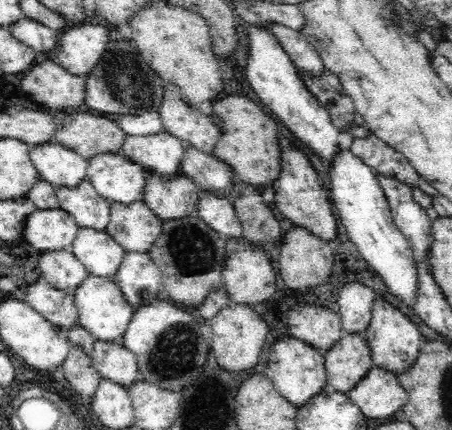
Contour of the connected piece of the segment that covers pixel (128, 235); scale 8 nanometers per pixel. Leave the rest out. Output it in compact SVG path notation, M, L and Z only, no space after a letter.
M143 199L135 202L111 202L107 234L128 251L149 251L162 230L163 220Z

